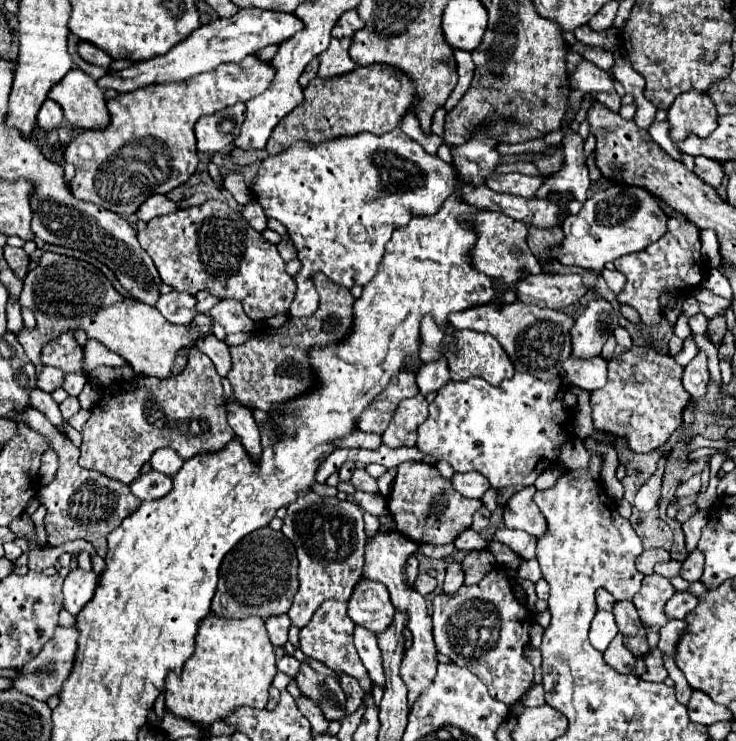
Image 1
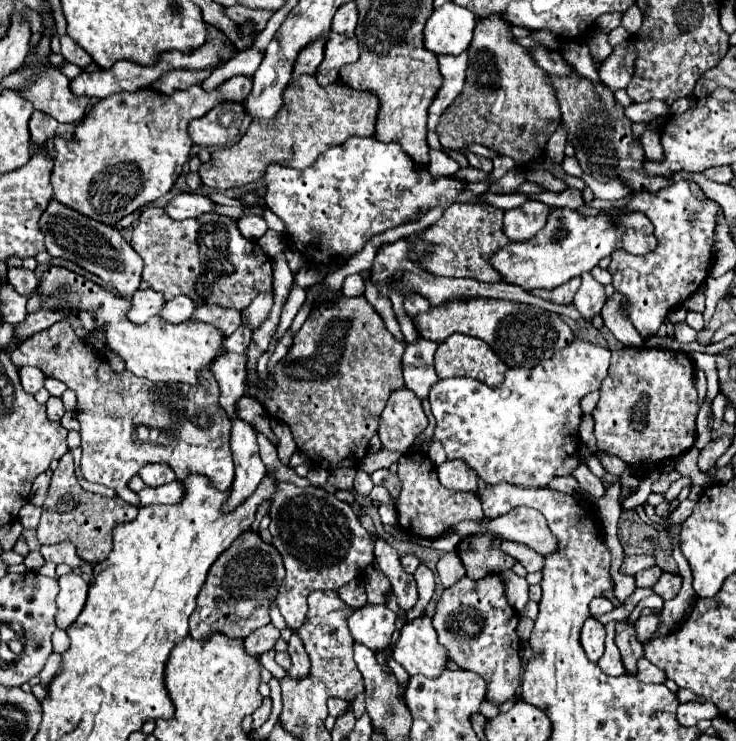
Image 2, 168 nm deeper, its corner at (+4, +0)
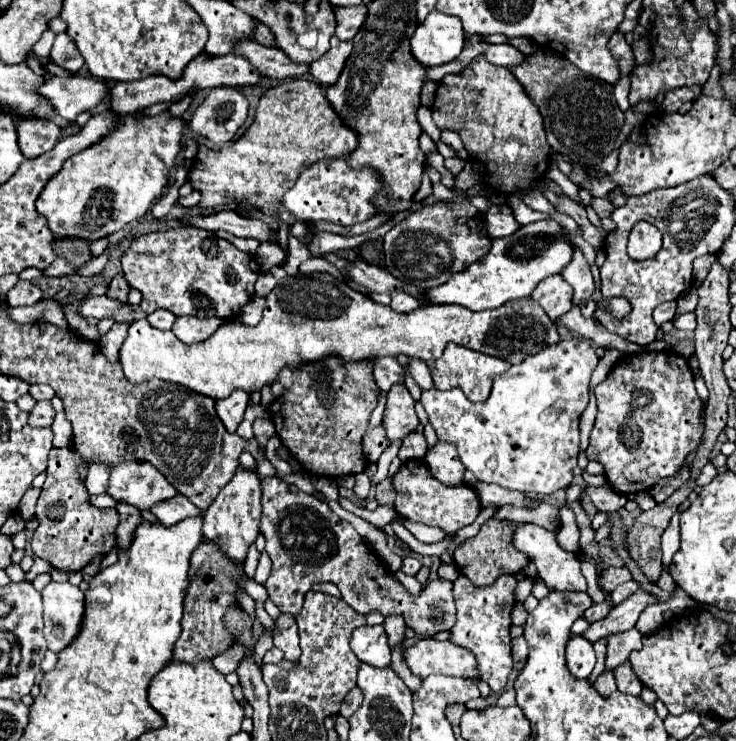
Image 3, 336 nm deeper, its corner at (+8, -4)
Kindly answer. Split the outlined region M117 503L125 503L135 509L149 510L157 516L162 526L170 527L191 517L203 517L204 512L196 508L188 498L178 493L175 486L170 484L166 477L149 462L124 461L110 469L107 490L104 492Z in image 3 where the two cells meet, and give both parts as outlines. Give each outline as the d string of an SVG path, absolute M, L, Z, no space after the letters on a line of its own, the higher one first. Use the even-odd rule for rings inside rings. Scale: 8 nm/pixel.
M124 461L110 469L104 493L117 503L151 511L156 504L174 498L178 491L151 463Z
M178 493L174 498L160 502L151 507L151 513L157 516L157 521L162 526L170 527L191 517L203 517L204 512L196 508L188 498Z

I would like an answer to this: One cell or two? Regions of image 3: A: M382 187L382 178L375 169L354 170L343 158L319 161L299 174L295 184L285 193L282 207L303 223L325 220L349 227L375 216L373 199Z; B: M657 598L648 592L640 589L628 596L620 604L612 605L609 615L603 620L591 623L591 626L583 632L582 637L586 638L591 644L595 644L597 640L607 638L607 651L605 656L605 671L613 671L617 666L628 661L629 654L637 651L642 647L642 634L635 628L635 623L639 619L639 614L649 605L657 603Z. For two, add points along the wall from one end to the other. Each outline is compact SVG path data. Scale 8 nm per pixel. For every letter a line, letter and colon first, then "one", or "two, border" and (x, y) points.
A: one
B: two, border (634, 627), (618, 633), (612, 633), (606, 637)

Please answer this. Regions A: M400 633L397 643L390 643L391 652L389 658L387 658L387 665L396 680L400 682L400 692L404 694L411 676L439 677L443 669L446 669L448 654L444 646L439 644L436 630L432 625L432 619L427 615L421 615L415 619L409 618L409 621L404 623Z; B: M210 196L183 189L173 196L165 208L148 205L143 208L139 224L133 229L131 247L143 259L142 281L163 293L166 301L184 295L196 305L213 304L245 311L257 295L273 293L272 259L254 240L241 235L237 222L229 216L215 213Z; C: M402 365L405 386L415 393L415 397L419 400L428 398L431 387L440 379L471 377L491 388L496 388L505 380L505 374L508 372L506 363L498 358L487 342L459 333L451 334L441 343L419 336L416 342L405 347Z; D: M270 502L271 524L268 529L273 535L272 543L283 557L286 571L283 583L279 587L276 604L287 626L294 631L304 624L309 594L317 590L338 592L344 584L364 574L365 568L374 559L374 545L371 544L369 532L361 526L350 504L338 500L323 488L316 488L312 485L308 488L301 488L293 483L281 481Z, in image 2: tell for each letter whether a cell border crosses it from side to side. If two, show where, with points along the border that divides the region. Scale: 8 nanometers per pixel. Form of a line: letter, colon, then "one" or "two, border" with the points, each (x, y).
A: two, border (395, 644), (391, 651), (392, 657), (410, 676)
B: two, border (164, 208), (174, 219), (179, 220), (200, 216), (205, 212), (214, 212)
C: two, border (438, 343), (434, 351), (433, 365), (439, 379)
D: one

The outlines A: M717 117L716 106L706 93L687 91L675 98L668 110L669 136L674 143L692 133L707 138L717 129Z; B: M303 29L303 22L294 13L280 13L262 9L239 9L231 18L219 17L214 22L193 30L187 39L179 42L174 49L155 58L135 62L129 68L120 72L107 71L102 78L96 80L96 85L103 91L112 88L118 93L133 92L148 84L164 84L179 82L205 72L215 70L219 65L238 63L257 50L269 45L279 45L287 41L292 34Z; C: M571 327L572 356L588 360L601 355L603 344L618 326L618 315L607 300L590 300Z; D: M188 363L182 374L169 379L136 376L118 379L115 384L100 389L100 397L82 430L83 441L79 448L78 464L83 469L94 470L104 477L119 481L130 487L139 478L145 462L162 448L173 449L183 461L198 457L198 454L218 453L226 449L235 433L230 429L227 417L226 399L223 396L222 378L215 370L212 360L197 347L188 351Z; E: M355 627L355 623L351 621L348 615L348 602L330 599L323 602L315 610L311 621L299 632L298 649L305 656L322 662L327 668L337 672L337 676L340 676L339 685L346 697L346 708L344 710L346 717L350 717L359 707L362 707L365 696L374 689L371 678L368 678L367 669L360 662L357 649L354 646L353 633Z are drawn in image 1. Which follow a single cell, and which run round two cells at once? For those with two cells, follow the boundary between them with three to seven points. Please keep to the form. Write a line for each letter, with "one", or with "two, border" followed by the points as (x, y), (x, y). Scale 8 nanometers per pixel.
A: one
B: one
C: one
D: one
E: two, border (340, 677), (344, 673), (352, 676), (358, 682), (365, 695)

